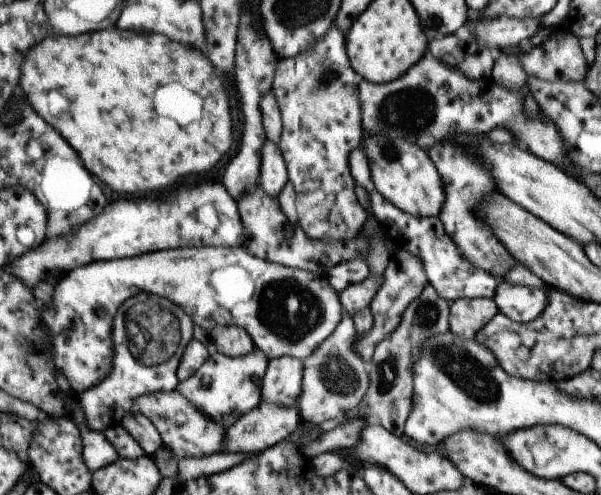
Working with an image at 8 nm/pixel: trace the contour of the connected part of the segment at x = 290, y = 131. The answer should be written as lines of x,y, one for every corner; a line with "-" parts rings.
332,25
311,49
295,57
276,61
271,82
271,95
276,101
281,120
281,133
277,142
285,164
288,180
296,194
296,225
312,240
348,240
356,238
368,217
354,195
355,184
349,173
349,154
361,145
364,132
361,125
361,108
357,97
361,78
350,68
345,53
345,35

